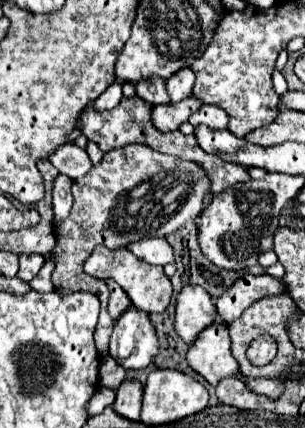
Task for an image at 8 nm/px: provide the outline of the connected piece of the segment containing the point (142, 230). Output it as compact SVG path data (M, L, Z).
M142 144L106 152L100 164L92 166L86 176L73 181L71 192L74 203L68 218L56 224L56 246L54 252L50 252L50 260L56 264L52 284L60 294L84 290L100 298L102 308L94 340L102 358L108 354L108 340L112 334L112 318L106 310L110 292L101 279L88 276L82 270L86 258L98 244L118 250L142 238L166 238L168 234L174 234L204 210L204 200L208 202L208 186L210 180L198 164L166 156Z

